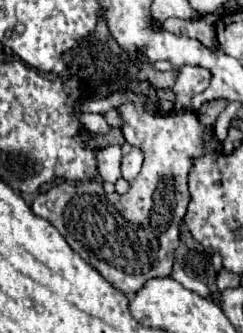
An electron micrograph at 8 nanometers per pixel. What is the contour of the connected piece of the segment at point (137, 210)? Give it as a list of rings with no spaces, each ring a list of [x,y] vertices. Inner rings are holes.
[[[128,103],[118,107],[124,117],[122,133],[132,147],[138,147],[144,155],[144,165],[138,177],[132,181],[128,193],[106,193],[98,181],[82,181],[82,183],[60,183],[52,189],[40,193],[32,203],[32,213],[50,221],[66,243],[90,265],[94,267],[112,287],[120,289],[124,295],[136,293],[148,279],[168,277],[172,273],[172,263],[178,247],[178,227],[182,217],[186,215],[186,205],[190,201],[188,195],[188,169],[192,165],[192,157],[198,157],[206,151],[202,137],[210,133],[198,121],[192,111],[174,111],[174,113],[150,113],[142,103]]]

